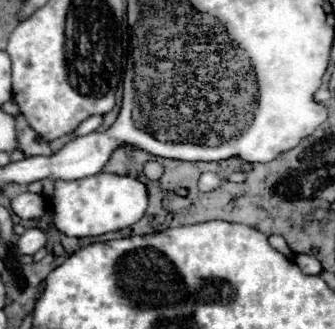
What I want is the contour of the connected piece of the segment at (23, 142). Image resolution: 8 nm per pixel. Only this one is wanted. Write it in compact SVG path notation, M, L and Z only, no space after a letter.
M19 115L17 117L17 145L23 151L23 155L51 155L49 143L41 141L37 133L25 123L25 119Z

